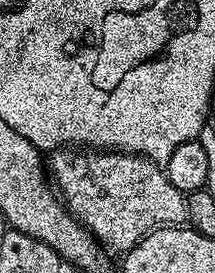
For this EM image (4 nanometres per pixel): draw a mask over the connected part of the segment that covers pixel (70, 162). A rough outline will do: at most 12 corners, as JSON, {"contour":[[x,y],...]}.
{"contour":[[56,150],[65,208],[105,253],[188,219],[144,156]]}

